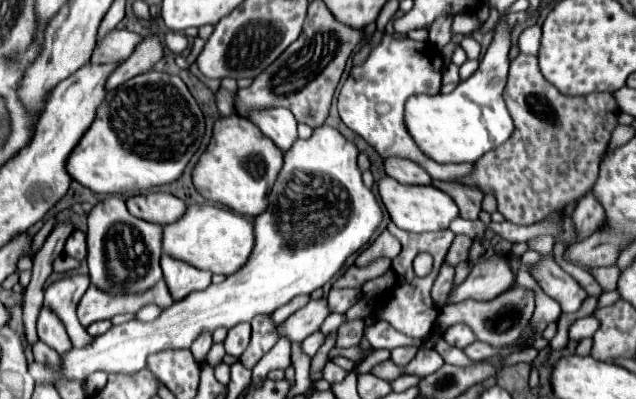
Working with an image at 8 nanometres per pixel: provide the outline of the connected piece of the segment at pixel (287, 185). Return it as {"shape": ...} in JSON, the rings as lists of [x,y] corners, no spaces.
{"shape":[[[332,126],[314,128],[314,134],[308,140],[298,140],[284,156],[284,166],[268,194],[268,208],[254,218],[254,248],[250,252],[250,260],[246,260],[240,270],[226,276],[222,284],[210,284],[206,290],[188,294],[184,300],[166,308],[160,318],[152,322],[130,320],[120,326],[112,326],[106,334],[94,338],[94,342],[86,348],[72,348],[66,356],[62,356],[62,372],[66,378],[76,378],[82,382],[96,370],[104,370],[108,374],[134,374],[146,368],[146,358],[154,352],[166,348],[190,348],[192,340],[202,330],[214,332],[218,326],[232,328],[240,322],[250,322],[256,314],[272,314],[294,296],[310,294],[316,288],[322,288],[342,268],[344,260],[370,240],[382,222],[382,210],[372,190],[368,190],[362,182],[356,158],[358,148]]]}

